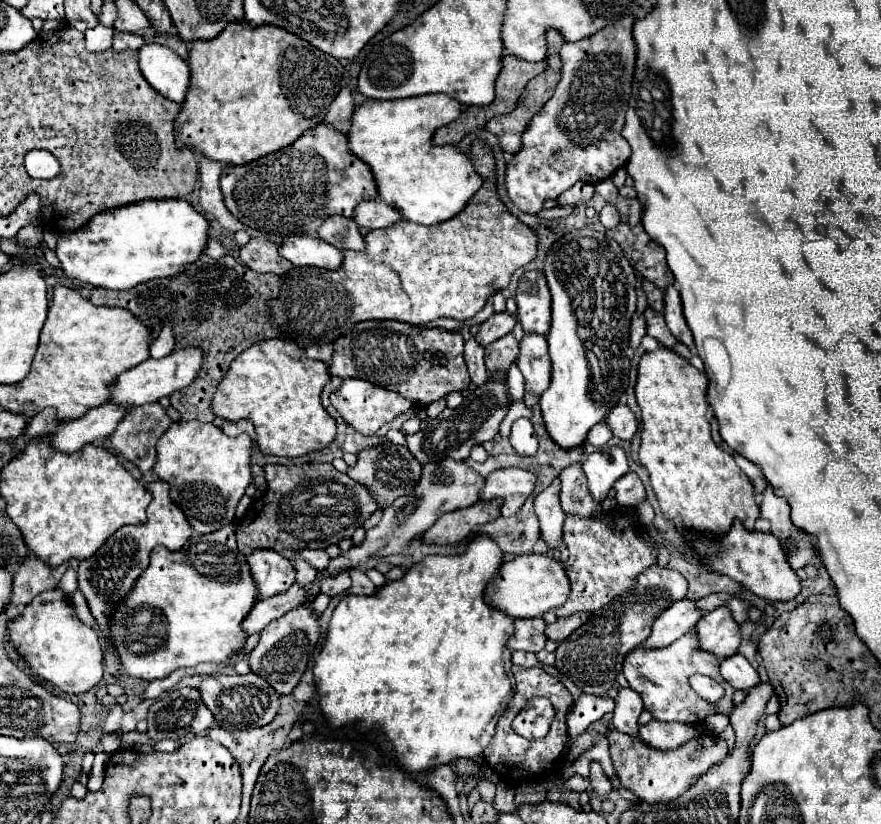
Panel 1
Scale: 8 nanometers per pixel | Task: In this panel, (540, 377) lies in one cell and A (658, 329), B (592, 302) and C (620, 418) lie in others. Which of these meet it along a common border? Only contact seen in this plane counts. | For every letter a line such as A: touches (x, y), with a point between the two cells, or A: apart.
A: apart
B: touches (550, 369)
C: apart

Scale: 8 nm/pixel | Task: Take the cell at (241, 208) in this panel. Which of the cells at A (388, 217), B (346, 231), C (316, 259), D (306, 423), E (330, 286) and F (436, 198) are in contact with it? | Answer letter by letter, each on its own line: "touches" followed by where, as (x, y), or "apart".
A: touches (360, 203)
B: touches (332, 215)
C: touches (299, 233)
D: apart
E: apart
F: touches (365, 163)

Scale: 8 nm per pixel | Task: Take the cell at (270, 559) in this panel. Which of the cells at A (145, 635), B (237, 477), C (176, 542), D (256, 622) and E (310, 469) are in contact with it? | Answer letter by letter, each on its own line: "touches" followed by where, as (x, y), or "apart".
A: touches (251, 577)
B: apart
C: apart
D: touches (276, 593)
E: touches (271, 549)

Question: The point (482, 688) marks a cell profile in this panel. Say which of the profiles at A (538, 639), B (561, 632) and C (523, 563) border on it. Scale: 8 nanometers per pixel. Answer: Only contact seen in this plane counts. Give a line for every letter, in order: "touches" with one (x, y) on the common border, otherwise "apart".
A: touches (510, 636)
B: apart
C: touches (488, 586)

